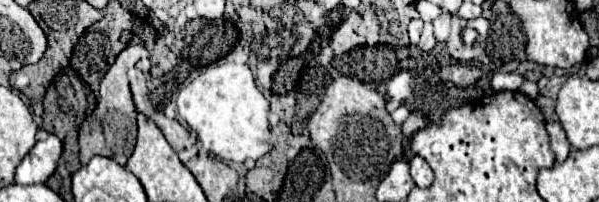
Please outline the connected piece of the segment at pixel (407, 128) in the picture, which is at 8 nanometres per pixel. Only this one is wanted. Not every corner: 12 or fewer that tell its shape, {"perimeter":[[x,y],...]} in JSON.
{"perimeter":[[413,111],[403,123],[403,135],[425,129],[423,111]]}

